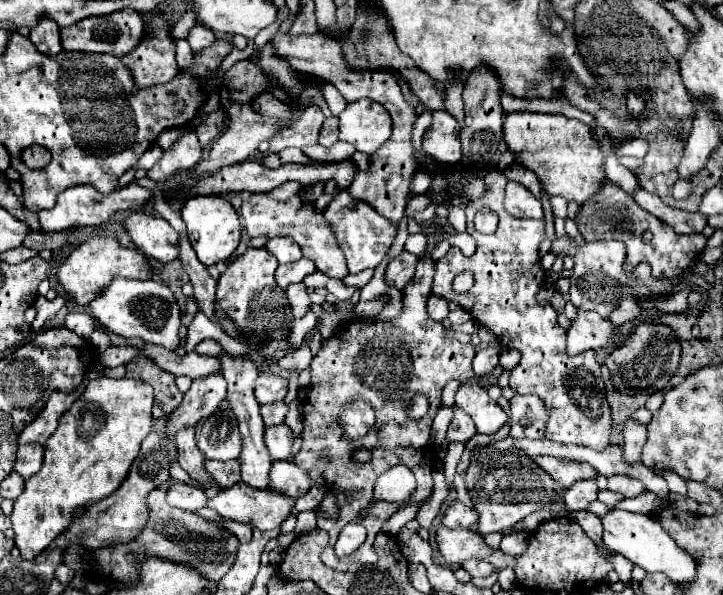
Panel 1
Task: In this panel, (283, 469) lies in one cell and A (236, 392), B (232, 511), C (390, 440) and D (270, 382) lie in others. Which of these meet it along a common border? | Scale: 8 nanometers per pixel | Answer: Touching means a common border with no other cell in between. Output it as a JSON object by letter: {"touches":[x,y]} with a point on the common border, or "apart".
{"A":{"touches":[268,475]},"B":{"touches":[281,493]},"C":{"touches":[299,466]},"D":"apart"}

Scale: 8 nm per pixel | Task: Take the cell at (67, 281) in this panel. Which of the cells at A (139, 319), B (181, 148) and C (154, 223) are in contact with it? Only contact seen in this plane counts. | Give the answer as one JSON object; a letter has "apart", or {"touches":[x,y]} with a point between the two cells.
{"A":{"touches":[121,277]},"B":"apart","C":{"touches":[142,252]}}

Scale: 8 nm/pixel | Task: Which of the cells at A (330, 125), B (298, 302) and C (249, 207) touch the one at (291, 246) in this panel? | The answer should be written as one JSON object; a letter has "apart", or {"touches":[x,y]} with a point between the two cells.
{"A":"apart","B":"apart","C":{"touches":[291,239]}}

